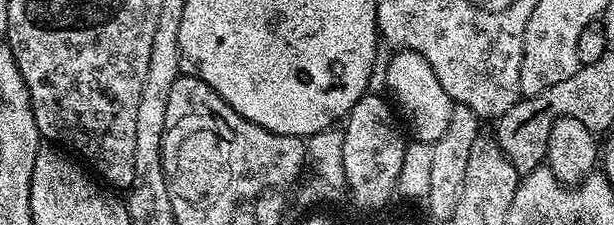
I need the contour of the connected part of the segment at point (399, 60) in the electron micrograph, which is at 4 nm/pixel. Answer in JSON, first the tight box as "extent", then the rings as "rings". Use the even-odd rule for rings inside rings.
{"extent":[384,49,452,144],"rings":[[[398,49],[394,56],[384,67],[384,84],[394,94],[393,102],[397,110],[406,114],[405,126],[410,126],[409,134],[419,143],[435,144],[440,137],[444,137],[444,131],[448,129],[448,121],[452,110],[452,100],[444,85],[432,73],[432,65],[424,61],[424,57],[415,51]],[[402,110],[402,111],[401,111]]]}

